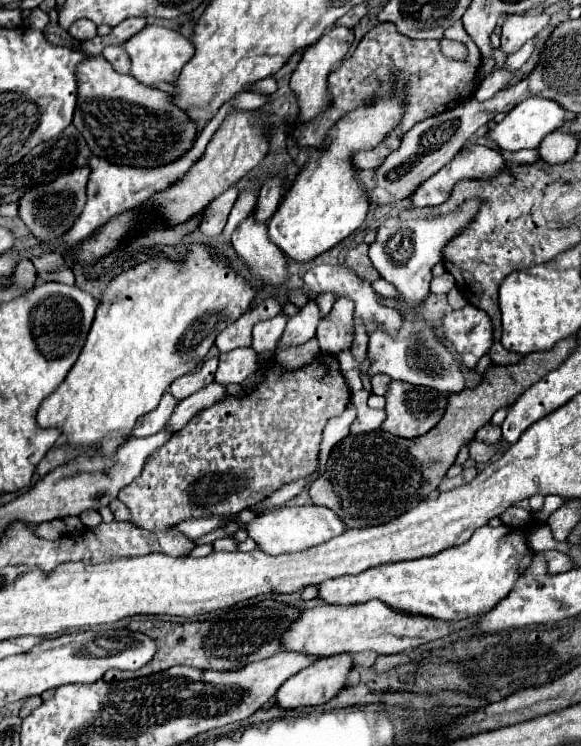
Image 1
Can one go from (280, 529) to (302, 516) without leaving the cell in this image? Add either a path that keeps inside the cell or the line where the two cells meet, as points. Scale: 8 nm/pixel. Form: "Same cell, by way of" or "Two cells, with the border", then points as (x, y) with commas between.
Same cell, by way of (291, 526)

